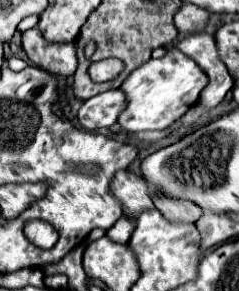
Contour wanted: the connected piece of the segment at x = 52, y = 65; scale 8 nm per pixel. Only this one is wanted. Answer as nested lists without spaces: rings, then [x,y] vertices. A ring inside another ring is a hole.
[[[33,27],[21,35],[21,47],[33,65],[37,65],[53,75],[69,77],[77,69],[75,45],[73,43],[63,43],[63,45],[51,43],[49,45],[37,27]]]

